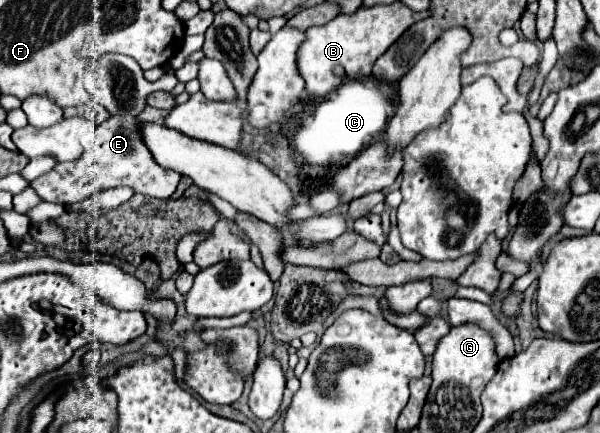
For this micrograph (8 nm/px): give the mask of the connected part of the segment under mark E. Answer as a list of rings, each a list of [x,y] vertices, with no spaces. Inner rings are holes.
[[[106,54],[96,62],[94,74],[90,74],[88,88],[94,100],[98,100],[110,114],[106,122],[98,126],[98,138],[92,150],[84,152],[82,158],[74,162],[58,162],[50,172],[38,176],[30,182],[36,194],[46,202],[56,204],[72,204],[80,202],[100,190],[116,188],[116,186],[130,186],[138,194],[148,194],[150,198],[170,198],[176,192],[180,174],[174,170],[164,170],[156,164],[150,150],[146,148],[142,134],[140,134],[140,114],[146,108],[146,98],[154,90],[172,90],[178,84],[174,74],[164,74],[158,82],[148,82],[132,62],[132,58],[124,58],[120,54]]]

